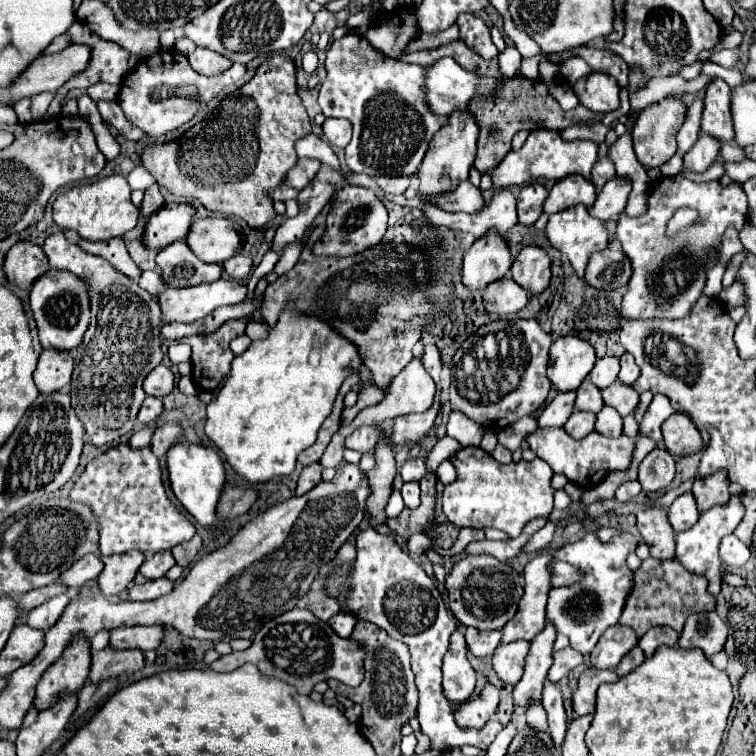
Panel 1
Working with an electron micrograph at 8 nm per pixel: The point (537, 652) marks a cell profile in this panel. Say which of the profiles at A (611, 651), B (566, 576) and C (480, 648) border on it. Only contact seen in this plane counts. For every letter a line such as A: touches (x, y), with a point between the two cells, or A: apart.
A: apart
B: apart
C: apart

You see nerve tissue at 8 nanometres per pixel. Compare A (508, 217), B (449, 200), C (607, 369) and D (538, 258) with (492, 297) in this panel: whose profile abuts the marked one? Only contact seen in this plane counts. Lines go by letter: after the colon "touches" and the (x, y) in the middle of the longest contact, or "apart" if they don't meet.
A: apart
B: apart
C: apart
D: touches (519, 285)

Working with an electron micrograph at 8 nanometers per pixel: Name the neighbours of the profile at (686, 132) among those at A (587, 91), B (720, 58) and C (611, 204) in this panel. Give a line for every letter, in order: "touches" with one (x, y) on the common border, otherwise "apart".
A: apart
B: apart
C: apart

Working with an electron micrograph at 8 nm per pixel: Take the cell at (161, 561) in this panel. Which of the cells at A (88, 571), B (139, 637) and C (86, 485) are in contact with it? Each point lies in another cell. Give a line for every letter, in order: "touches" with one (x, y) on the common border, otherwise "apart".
A: apart
B: apart
C: touches (158, 551)

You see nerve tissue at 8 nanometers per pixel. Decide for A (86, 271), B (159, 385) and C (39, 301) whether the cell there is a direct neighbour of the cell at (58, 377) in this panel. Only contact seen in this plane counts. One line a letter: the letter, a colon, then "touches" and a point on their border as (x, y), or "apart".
A: touches (72, 369)
B: apart
C: touches (58, 350)

